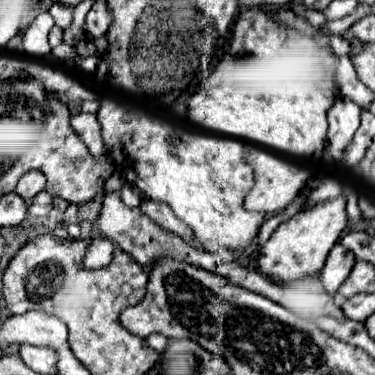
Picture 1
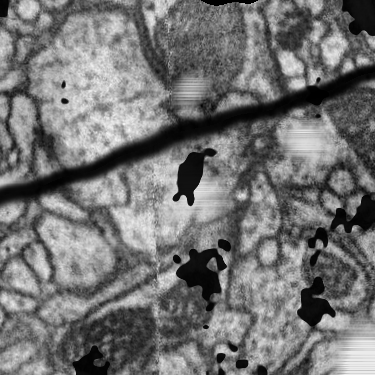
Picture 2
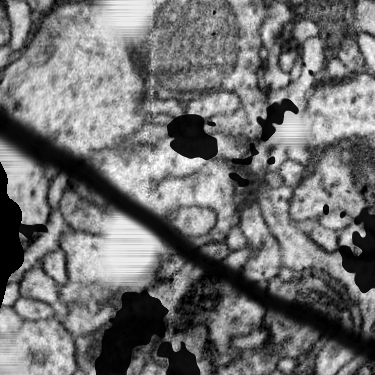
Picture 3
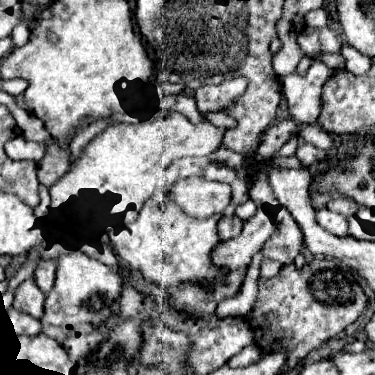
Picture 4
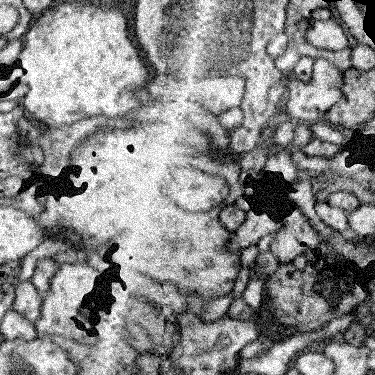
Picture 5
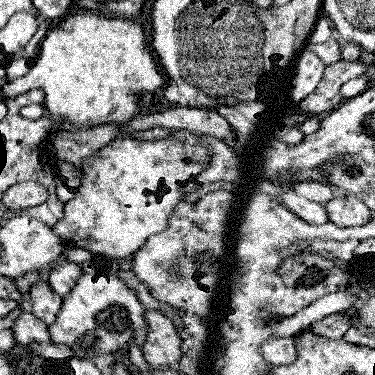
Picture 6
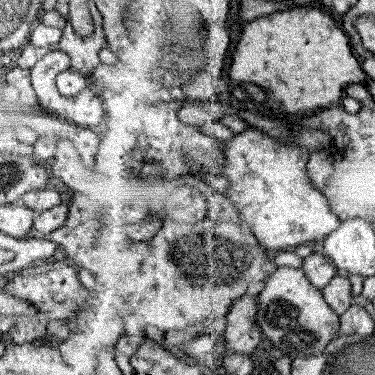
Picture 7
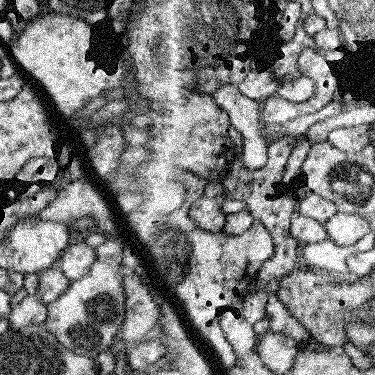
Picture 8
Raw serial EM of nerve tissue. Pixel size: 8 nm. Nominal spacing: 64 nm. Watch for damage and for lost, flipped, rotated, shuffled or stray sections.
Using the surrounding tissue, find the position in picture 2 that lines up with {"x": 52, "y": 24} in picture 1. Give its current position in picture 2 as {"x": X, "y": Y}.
{"x": 319, "y": 19}

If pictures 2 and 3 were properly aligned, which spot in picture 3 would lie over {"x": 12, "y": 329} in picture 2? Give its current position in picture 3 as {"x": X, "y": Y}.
{"x": 30, "y": 335}

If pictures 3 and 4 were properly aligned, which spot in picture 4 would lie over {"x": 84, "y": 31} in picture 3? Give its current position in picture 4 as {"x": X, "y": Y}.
{"x": 93, "y": 17}

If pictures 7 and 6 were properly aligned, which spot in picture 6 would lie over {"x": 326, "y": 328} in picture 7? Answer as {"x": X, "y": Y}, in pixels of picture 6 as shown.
{"x": 62, "y": 333}

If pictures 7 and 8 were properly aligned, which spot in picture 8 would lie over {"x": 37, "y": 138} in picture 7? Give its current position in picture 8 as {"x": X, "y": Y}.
{"x": 325, "y": 145}

